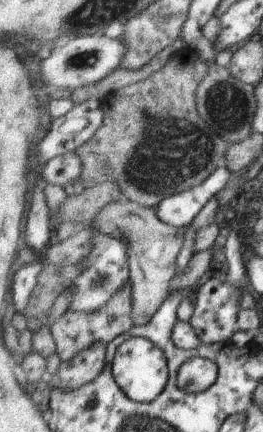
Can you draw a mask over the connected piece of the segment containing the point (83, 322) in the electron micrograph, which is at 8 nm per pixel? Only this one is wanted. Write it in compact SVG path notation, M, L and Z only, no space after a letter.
M126 284L120 289L105 307L97 311L82 312L78 309L69 308L58 320L52 324L52 330L57 340L57 348L63 362L70 363L88 351L89 348L98 344L108 345L120 335L133 330L137 322L134 316L133 284Z

